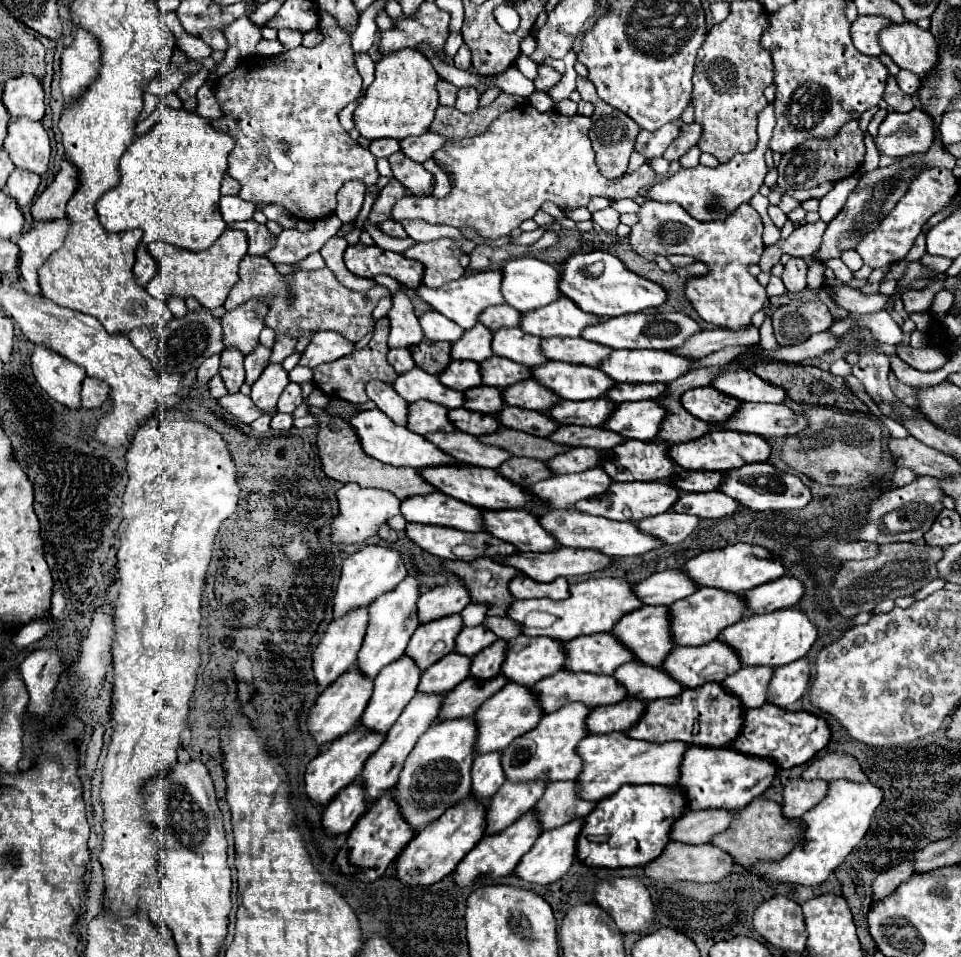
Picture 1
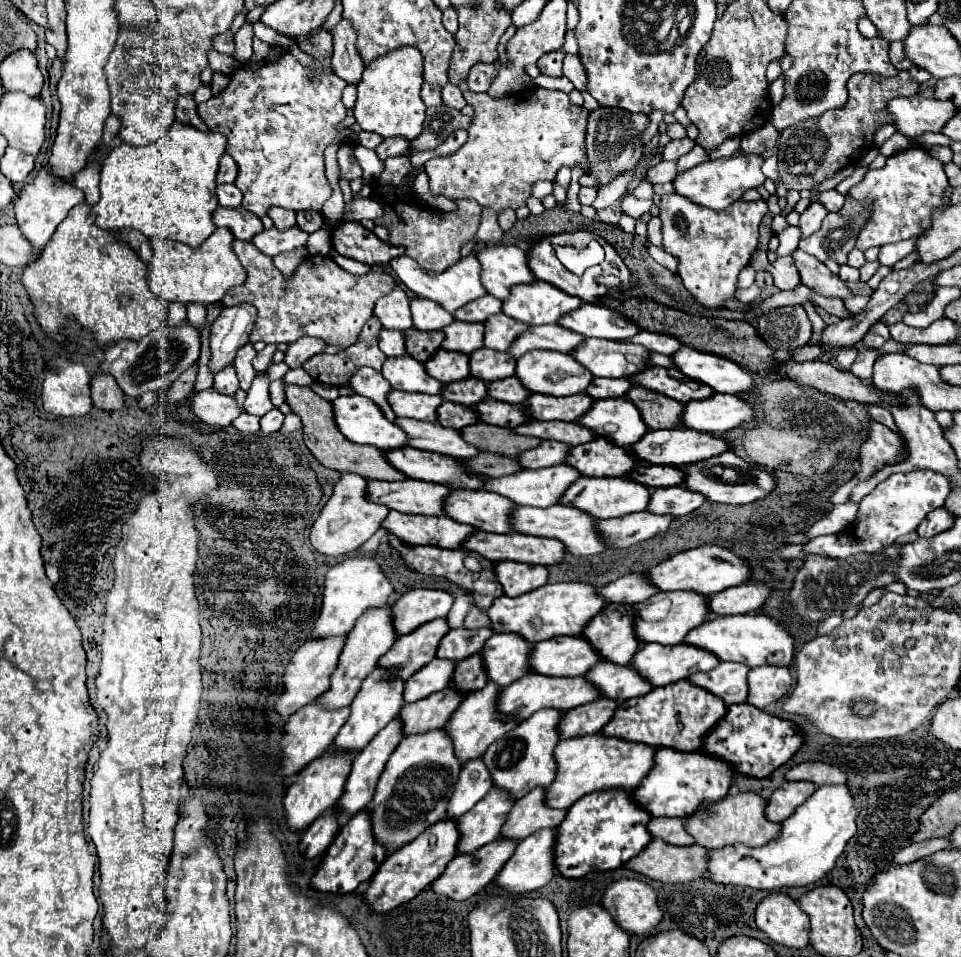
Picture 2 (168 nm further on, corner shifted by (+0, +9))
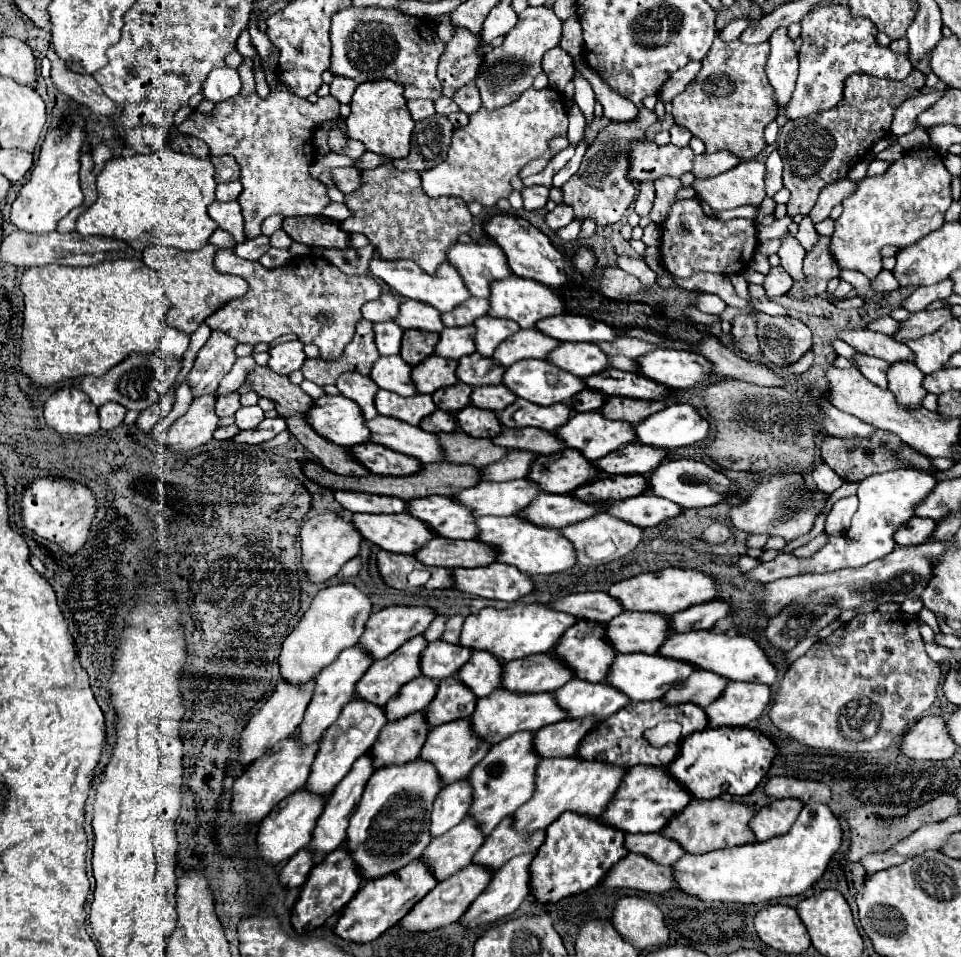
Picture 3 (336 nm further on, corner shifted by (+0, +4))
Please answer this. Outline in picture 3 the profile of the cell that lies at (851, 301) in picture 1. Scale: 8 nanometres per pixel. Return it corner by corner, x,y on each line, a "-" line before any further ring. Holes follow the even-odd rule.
788,237
780,251
778,251
778,257
780,257
780,265
792,275
794,281
804,281
806,275
804,275
804,267
802,267
802,261
804,261
804,247
794,239
794,237

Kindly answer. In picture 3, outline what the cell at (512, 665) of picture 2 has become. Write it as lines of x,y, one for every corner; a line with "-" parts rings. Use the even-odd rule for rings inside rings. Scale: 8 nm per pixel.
474,651
458,673
458,679
468,685
476,697
486,697
502,685
502,661
490,655
490,651

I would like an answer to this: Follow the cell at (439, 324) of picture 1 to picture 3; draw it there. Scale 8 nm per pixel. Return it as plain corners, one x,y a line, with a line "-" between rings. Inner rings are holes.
412,299
400,305
396,323
402,329
422,329
422,331
434,331
434,333
440,333
444,329
438,309
420,301
412,301

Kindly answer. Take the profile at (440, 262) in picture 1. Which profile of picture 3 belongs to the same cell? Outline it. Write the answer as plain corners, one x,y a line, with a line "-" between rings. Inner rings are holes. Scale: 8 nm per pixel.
392,161
384,163
384,167
362,171
362,187
350,195
346,195
346,205
354,211
354,215
342,221
342,229
350,233
364,233
370,243
378,249
384,259
412,259
426,273
436,273
436,269
448,261
446,251
458,243
458,235
468,233
472,229
472,213
466,207
466,201
459,197
430,198
421,186
420,173
416,171
398,171

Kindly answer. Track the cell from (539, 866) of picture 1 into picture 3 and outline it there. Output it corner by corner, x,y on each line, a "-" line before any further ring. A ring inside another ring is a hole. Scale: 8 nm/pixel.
526,853
526,855
516,855
514,859
504,863
504,867
494,873
486,891
482,891
482,895
478,895
478,899
464,913
464,917
460,919
462,925
466,925
466,927
486,925
486,923
494,923
494,921
514,913
520,907
520,903
530,895
530,863
534,861
534,857
536,857
536,853

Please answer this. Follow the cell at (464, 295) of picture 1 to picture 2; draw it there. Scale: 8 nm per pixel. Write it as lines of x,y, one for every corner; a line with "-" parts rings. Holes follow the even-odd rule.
474,254
460,258
460,262
456,262
454,266
446,268
442,274
430,274
426,270
422,270
418,266
418,262
414,262
410,256
398,256
390,260
390,268
398,274
398,278
404,282
404,286
408,290
412,290
418,298
426,298
432,302
438,302
444,310
454,312
458,308
462,308
464,304
472,302
474,298
480,298
486,294
484,286
480,284
480,262
474,258

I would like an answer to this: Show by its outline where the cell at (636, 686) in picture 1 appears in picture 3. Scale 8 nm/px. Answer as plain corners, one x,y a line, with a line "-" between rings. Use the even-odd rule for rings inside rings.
574,677
570,683
560,687
554,695
556,701
562,705
562,709
566,709
572,719
594,715
596,719
602,721
630,703
626,693
612,687
610,683
606,681
588,683
578,677

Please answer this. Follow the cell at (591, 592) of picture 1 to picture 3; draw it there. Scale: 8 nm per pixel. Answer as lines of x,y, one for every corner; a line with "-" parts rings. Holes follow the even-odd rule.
544,603
510,605
506,609
486,607
478,615
468,615
462,627
460,645
470,649
484,649
498,655
502,661
524,659
534,653
546,653
558,645
566,629
570,629
578,619
570,613
560,613

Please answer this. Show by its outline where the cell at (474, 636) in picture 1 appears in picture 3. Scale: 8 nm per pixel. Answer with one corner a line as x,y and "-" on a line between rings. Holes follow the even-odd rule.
442,639
428,643
426,651
422,651
422,675
430,675
440,681
460,671
464,663
468,663
472,651
470,647
452,645

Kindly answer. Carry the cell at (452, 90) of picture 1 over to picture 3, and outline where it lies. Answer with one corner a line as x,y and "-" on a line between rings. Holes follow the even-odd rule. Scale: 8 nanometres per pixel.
412,99
412,101
408,101
408,107
410,107
410,113
414,115
416,121
426,119
436,113
434,101
430,101
430,99

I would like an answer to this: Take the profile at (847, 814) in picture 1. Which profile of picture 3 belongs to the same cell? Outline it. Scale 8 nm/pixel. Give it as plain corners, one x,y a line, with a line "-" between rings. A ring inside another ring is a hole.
808,803
792,829
754,845
718,849
704,855
686,853
674,863
676,885
702,901
766,903
770,899
800,895
808,891
826,871
830,859
842,845
842,827
826,803

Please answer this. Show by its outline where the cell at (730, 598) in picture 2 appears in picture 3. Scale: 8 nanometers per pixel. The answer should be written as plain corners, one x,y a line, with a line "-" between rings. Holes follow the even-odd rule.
708,601
690,607
688,611
680,611
678,615
672,615
670,621
674,623
674,633
684,631
696,631
696,629
712,629
716,621
728,617
732,611
732,605
728,601

